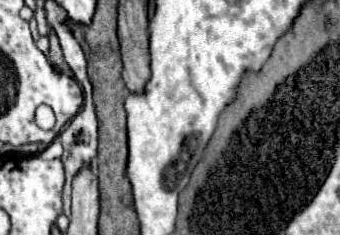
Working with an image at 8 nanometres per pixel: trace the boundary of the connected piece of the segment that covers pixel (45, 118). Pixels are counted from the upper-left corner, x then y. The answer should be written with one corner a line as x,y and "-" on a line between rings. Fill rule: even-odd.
39,106
37,108
37,114
35,114
35,122
43,130
53,128
55,126
55,114
53,114
53,110
49,110
49,106

